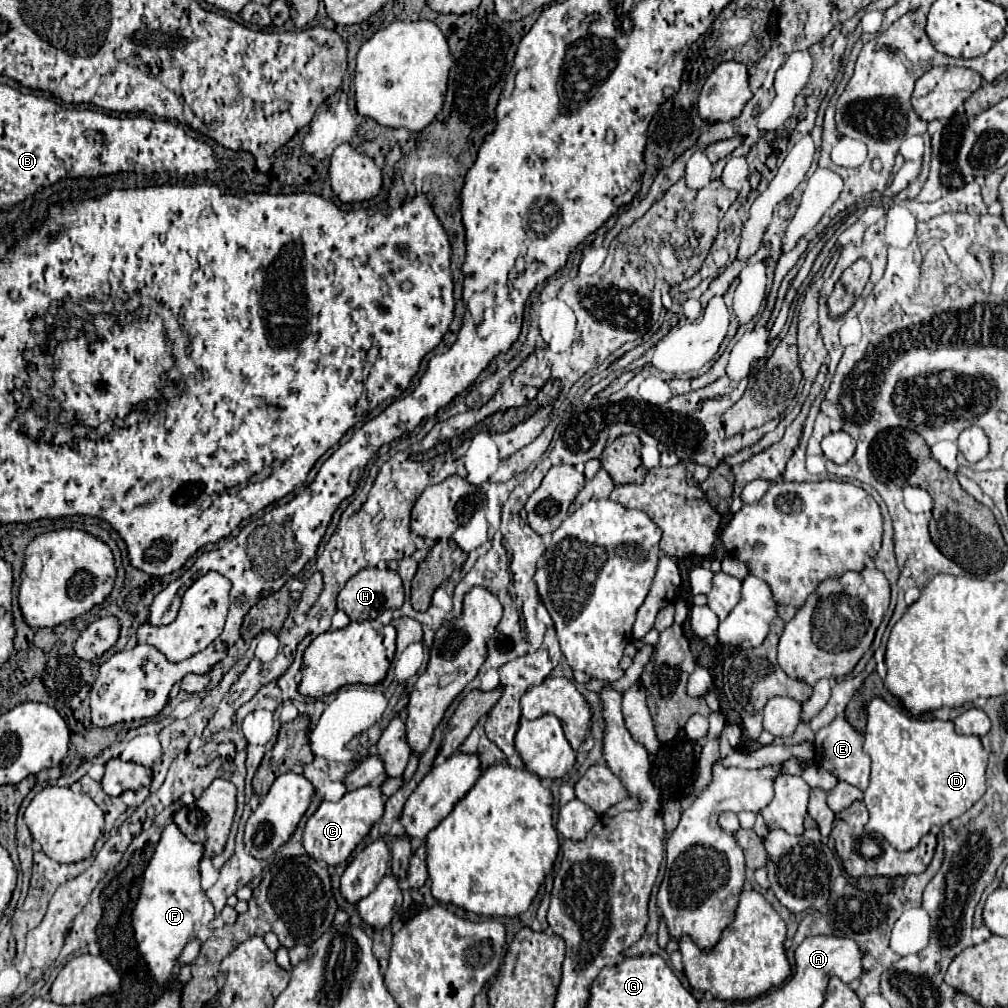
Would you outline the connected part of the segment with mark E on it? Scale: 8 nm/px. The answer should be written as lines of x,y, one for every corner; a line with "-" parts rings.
843,717
833,719
827,727
817,731
813,745
815,745
817,765
831,771
839,781
845,781
861,791
867,789
867,785
869,785
869,757
863,753
863,735
859,731
855,731

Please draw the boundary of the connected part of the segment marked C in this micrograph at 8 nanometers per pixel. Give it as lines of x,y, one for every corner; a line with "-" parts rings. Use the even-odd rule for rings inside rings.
367,785
345,793
337,803
323,801
319,809
309,817
303,831
303,847
315,861
325,861
327,865
339,865
349,859
353,849
369,833
371,825
383,817
383,793
381,787

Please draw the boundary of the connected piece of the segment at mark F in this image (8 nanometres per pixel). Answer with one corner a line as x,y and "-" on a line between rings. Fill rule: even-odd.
169,823
155,847
155,853
143,873
143,887
133,909
133,929
139,951
149,965
153,979
165,985
177,965
177,959
189,939
211,923
213,905
199,885
199,859
203,845
189,841
175,823
-
197,867
197,873
195,873

